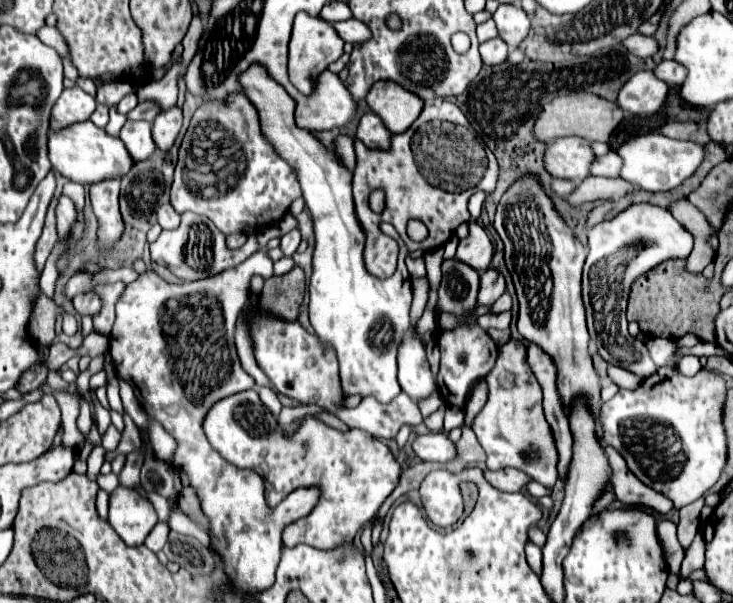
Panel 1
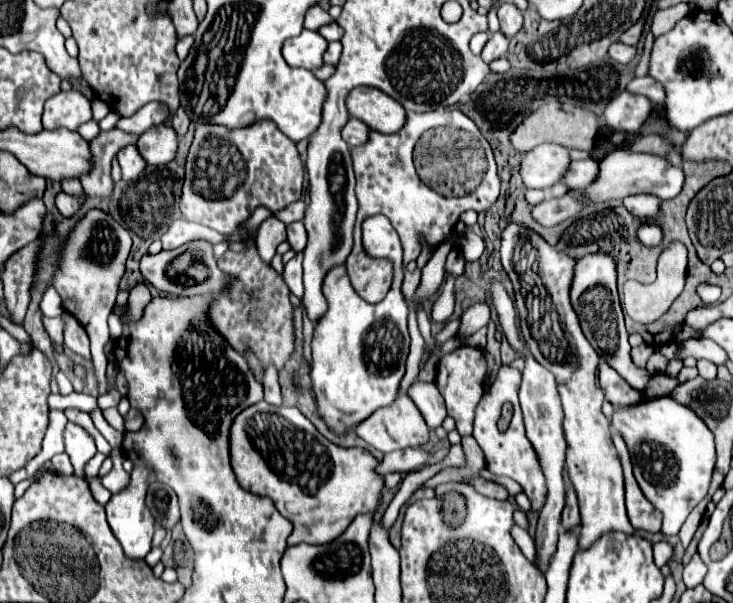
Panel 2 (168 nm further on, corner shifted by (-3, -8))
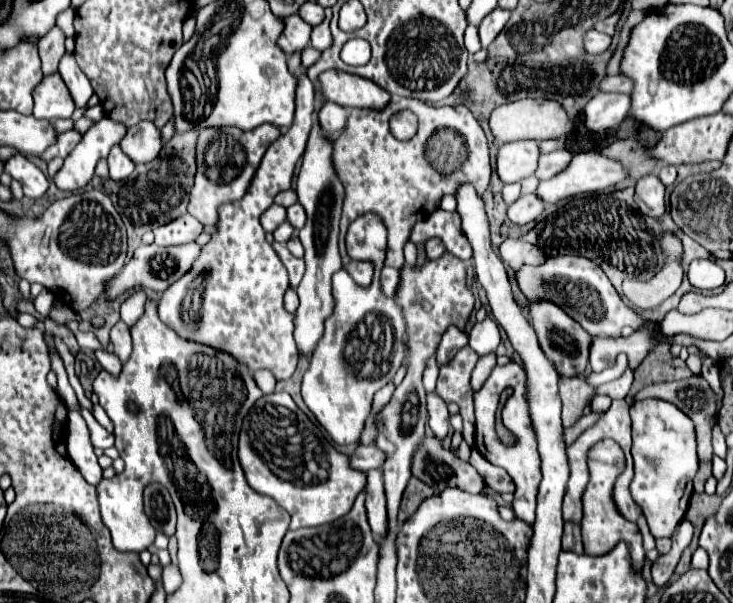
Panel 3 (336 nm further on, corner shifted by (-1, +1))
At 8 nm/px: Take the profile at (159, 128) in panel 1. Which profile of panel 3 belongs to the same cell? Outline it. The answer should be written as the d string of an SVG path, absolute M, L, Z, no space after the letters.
M143 120L137 126L127 128L127 134L119 142L123 152L135 162L135 164L147 164L155 160L155 156L161 150L161 134L159 128L155 128L153 122Z

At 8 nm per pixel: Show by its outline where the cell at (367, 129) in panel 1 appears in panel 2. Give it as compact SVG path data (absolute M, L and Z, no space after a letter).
M355 117L349 119L349 123L343 127L343 139L349 143L349 147L363 145L369 139L369 127L363 121L357 121Z

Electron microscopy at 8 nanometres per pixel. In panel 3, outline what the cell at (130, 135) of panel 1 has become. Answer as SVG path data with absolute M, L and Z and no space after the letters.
M119 146L111 148L107 164L109 164L109 178L115 182L127 180L127 176L135 170L135 164L131 160L127 160L127 156L121 152Z

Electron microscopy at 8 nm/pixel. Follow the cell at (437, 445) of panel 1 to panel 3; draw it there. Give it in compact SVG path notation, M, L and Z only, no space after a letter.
M357 446L349 458L351 468L359 472L369 472L371 468L381 468L385 462L385 454L377 446Z

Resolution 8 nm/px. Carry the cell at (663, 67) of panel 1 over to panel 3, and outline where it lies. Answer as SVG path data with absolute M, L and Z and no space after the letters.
M605 76L599 84L601 92L623 92L629 94L633 90L633 84L629 78L625 76Z

